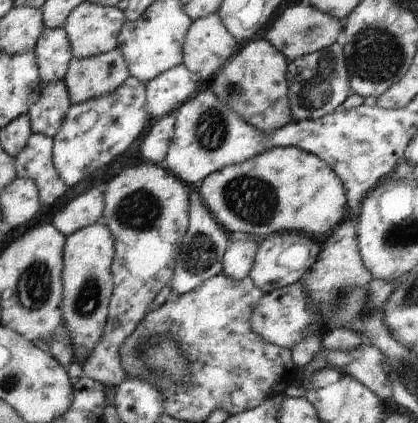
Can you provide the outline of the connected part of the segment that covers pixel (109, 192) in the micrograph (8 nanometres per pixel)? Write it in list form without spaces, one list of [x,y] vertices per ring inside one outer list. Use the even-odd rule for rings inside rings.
[[[148,162],[124,169],[102,189],[101,221],[115,239],[111,265],[113,292],[104,333],[82,367],[84,377],[116,388],[128,377],[121,366],[119,347],[143,321],[150,311],[150,303],[174,275],[175,259],[178,259],[189,226],[190,186],[163,165]]]

